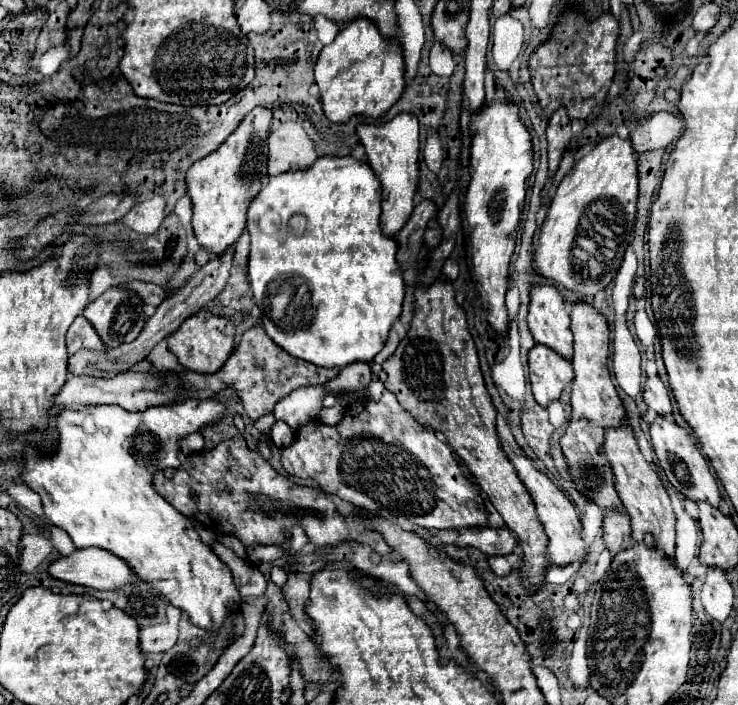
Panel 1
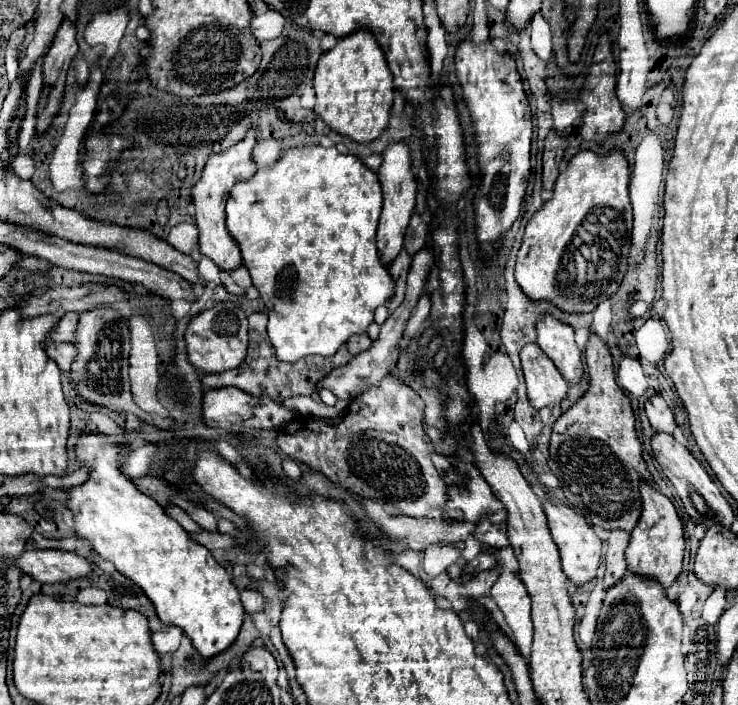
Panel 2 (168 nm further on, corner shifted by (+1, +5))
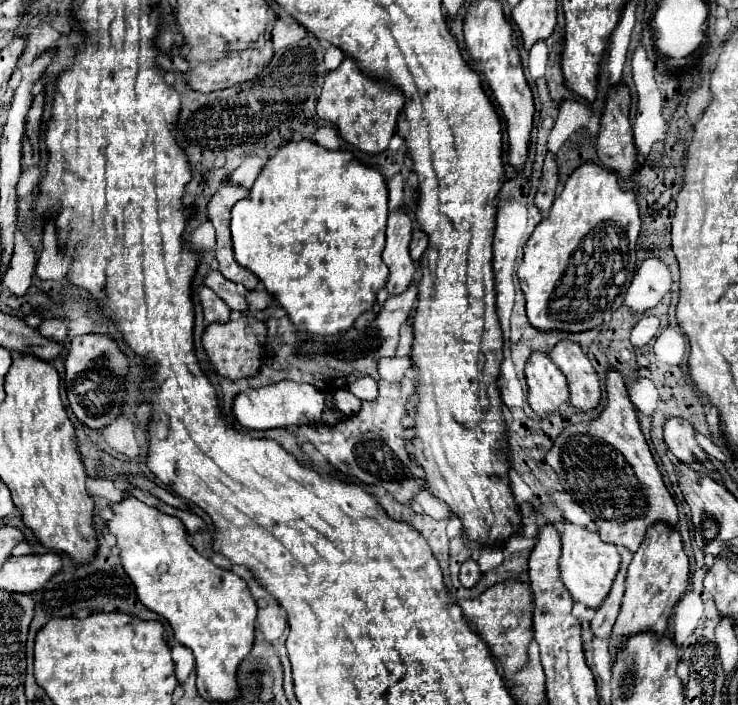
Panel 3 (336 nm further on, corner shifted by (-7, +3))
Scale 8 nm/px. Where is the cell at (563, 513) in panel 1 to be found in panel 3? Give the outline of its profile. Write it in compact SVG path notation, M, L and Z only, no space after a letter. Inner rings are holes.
M565 525L563 531L563 555L559 559L561 579L575 601L587 605L589 609L601 607L605 597L611 591L613 579L619 573L621 555L615 545L607 545L599 539L599 533L591 533L579 525Z

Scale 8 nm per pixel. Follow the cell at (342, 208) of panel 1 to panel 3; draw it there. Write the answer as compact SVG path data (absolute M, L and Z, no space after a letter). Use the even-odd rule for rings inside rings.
M309 139L289 141L265 163L249 195L233 207L235 259L261 279L299 331L335 335L351 329L355 319L373 307L377 291L387 283L389 269L381 261L387 215L387 185L377 169L361 165L351 151L329 151Z

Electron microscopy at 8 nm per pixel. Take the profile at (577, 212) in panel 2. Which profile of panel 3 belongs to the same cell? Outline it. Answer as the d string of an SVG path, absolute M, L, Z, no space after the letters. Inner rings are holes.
M585 163L581 165L565 183L561 195L555 199L549 215L535 227L535 231L531 233L529 241L525 243L525 249L523 249L523 263L519 265L517 269L517 277L519 277L519 287L525 295L525 301L527 301L527 319L529 323L539 329L539 331L565 331L565 333L579 333L579 331L589 331L593 329L595 325L601 325L603 323L603 313L605 309L609 311L615 311L621 307L623 303L623 295L627 291L627 287L631 285L631 279L633 279L633 273L635 273L635 263L637 263L637 249L635 249L635 243L637 243L637 237L639 237L639 227L641 227L641 219L639 219L639 209L637 209L637 199L635 199L635 193L633 191L623 191L619 187L619 181L617 181L617 175L607 171L605 167L599 167L595 163Z

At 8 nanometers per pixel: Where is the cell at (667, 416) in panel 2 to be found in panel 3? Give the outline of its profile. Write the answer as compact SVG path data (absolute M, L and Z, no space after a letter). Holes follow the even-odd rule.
M679 417L669 419L665 423L663 435L665 435L665 443L667 443L669 451L681 463L689 465L699 475L707 475L715 481L721 481L721 475L713 467L709 455L699 447L699 443L695 439L695 429L687 419L679 419Z

